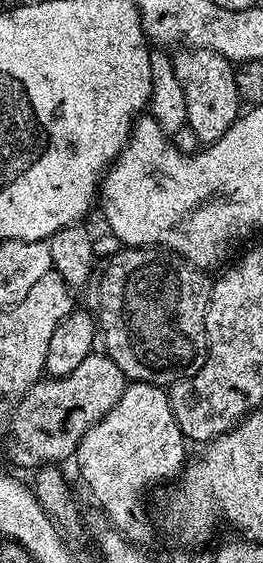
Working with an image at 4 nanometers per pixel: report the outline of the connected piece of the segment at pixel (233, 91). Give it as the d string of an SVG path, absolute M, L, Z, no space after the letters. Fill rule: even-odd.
M192 48L178 49L172 55L172 60L175 76L179 80L179 88L183 88L185 121L187 125L191 128L191 132L195 132L195 136L199 136L202 144L217 142L227 132L227 128L231 128L231 124L235 124L235 120L243 110L241 90L237 86L238 71L235 69L234 63L228 62L223 56L219 56L219 52Z

